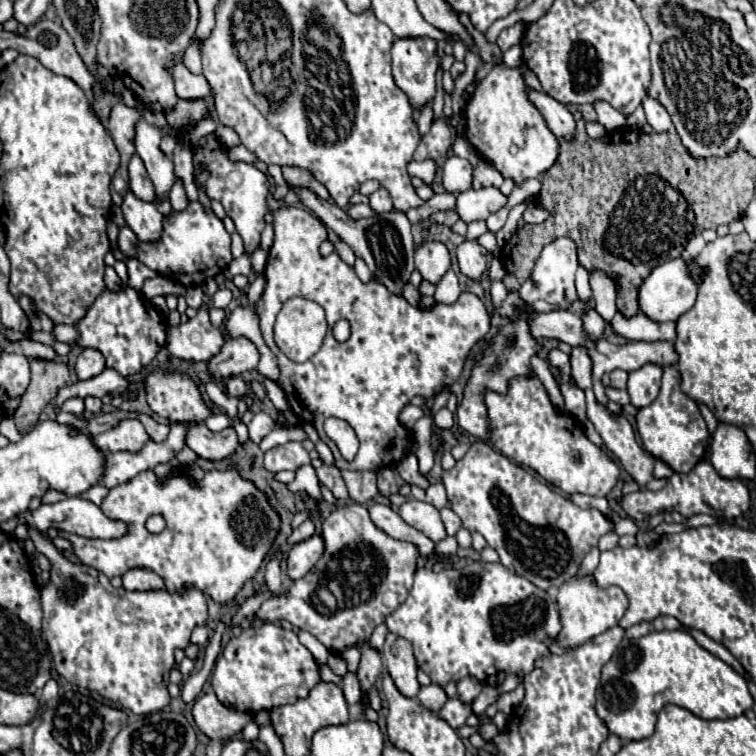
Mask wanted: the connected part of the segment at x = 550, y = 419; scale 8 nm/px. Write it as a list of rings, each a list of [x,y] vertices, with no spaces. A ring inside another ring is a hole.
[[[535,374],[511,378],[505,394],[487,390],[485,406],[489,414],[489,444],[519,466],[535,470],[565,494],[607,496],[617,484],[617,464],[601,448],[589,442],[573,416],[551,414],[557,410],[549,400],[547,388]]]

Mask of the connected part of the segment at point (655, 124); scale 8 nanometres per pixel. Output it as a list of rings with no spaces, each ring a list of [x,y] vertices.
[[[647,94],[643,98],[643,108],[645,108],[647,122],[651,124],[651,128],[655,132],[671,132],[673,130],[673,122],[671,122],[669,114],[665,112],[665,108],[659,104],[659,100],[655,100]]]

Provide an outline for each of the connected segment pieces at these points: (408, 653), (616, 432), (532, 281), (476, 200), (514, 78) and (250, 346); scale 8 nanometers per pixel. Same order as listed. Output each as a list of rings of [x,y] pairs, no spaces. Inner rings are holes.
[[[387,634],[383,656],[385,668],[391,674],[397,690],[407,698],[415,698],[421,686],[417,682],[417,664],[411,644],[397,634]]]
[[[585,390],[587,396],[587,418],[595,426],[597,434],[603,438],[607,450],[621,462],[621,466],[633,476],[633,480],[643,488],[653,478],[655,458],[641,450],[635,440],[633,426],[623,415],[617,415],[601,406],[593,390]]]
[[[568,237],[553,240],[543,248],[529,280],[519,288],[519,296],[527,302],[527,310],[551,312],[551,310],[567,310],[571,302],[577,298],[575,292],[575,270],[579,266],[577,246]]]
[[[479,188],[457,194],[457,214],[467,224],[473,220],[487,220],[489,214],[499,212],[507,206],[507,196],[499,188]]]
[[[497,64],[483,80],[479,80],[477,90],[465,106],[465,116],[467,140],[505,178],[513,178],[515,182],[537,178],[541,172],[545,172],[545,168],[549,168],[539,160],[551,160],[551,148],[553,160],[557,158],[559,140],[549,130],[545,118],[527,96],[525,68],[505,68],[503,64]],[[543,150],[547,150],[547,158],[543,158]]]
[[[247,338],[225,340],[219,354],[215,354],[209,364],[209,376],[215,380],[227,380],[231,376],[241,376],[247,370],[255,370],[259,364],[259,352],[255,344]]]

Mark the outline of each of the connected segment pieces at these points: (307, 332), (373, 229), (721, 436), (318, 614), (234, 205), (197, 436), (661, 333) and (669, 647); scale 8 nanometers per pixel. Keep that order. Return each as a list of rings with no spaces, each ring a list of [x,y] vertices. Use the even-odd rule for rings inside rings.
[[[291,298],[283,304],[275,322],[275,344],[293,362],[309,360],[329,327],[323,308],[309,298]]]
[[[291,186],[291,190],[297,194],[299,202],[309,208],[313,214],[317,214],[327,228],[331,228],[345,244],[349,244],[357,258],[361,258],[369,270],[375,282],[383,284],[393,296],[403,296],[403,288],[409,282],[413,270],[415,270],[415,244],[411,238],[411,222],[403,212],[391,210],[383,212],[371,218],[363,220],[351,220],[345,210],[341,210],[337,204],[331,204],[323,198],[319,198],[313,190]]]
[[[719,422],[709,446],[713,468],[725,478],[747,478],[755,476],[755,452],[739,426]]]
[[[345,504],[345,506],[335,508],[335,510],[333,510],[325,520],[323,520],[323,526],[321,526],[321,538],[323,538],[323,542],[325,542],[325,552],[323,552],[321,560],[315,564],[315,568],[313,568],[305,578],[295,580],[293,586],[291,586],[291,590],[289,590],[287,594],[279,596],[279,598],[267,598],[267,600],[263,600],[263,604],[261,604],[261,608],[255,612],[255,618],[253,618],[253,620],[267,620],[267,622],[289,620],[293,626],[297,626],[297,628],[301,628],[301,630],[307,630],[307,632],[311,632],[313,636],[317,636],[317,630],[305,628],[305,626],[303,626],[303,620],[321,620],[321,642],[323,642],[331,652],[341,652],[341,650],[347,648],[347,646],[353,646],[353,644],[361,644],[361,642],[365,642],[365,640],[371,636],[371,632],[375,630],[375,626],[379,626],[379,624],[385,620],[385,616],[391,614],[391,612],[393,612],[393,610],[395,610],[395,608],[397,608],[397,606],[407,598],[407,594],[409,594],[409,590],[411,590],[411,584],[413,584],[415,560],[419,558],[419,550],[417,550],[417,546],[411,544],[411,542],[401,542],[401,540],[393,540],[391,536],[385,536],[385,532],[381,532],[381,530],[371,522],[367,508],[361,506],[361,504]],[[387,594],[395,594],[395,598],[397,598],[399,604],[385,604],[385,596],[387,596]]]
[[[205,136],[201,138],[199,146],[193,150],[193,164],[195,170],[199,168],[199,164],[205,162],[209,166],[209,180],[207,180],[207,194],[211,200],[219,200],[227,212],[227,216],[235,222],[237,232],[241,234],[243,242],[245,242],[245,252],[251,254],[257,246],[259,246],[259,238],[261,232],[265,228],[265,220],[263,216],[267,214],[267,194],[269,194],[269,182],[267,176],[257,170],[251,164],[243,164],[243,162],[229,162],[227,160],[227,150],[219,148],[219,140],[215,136]]]
[[[189,424],[185,442],[199,458],[207,458],[207,460],[221,460],[233,454],[235,448],[239,446],[237,432],[233,426],[213,434],[207,430],[205,424]]]
[[[617,312],[615,318],[611,320],[611,328],[617,336],[625,336],[627,340],[657,342],[657,340],[673,340],[677,336],[677,326],[673,322],[655,322],[643,312],[631,318],[625,318],[621,316],[621,312]]]
[[[653,630],[637,640],[623,638],[603,668],[601,686],[597,688],[599,718],[621,740],[643,740],[653,734],[657,712],[665,704],[677,704],[703,720],[715,720],[741,716],[745,710],[751,710],[753,696],[739,672],[701,648],[683,630]]]

